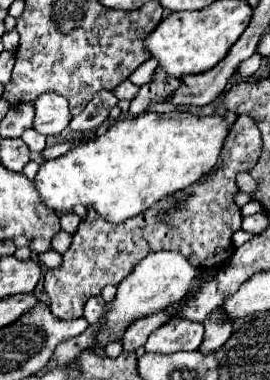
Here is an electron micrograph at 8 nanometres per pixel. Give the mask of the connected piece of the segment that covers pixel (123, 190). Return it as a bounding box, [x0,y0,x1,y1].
[35,112,229,224]

